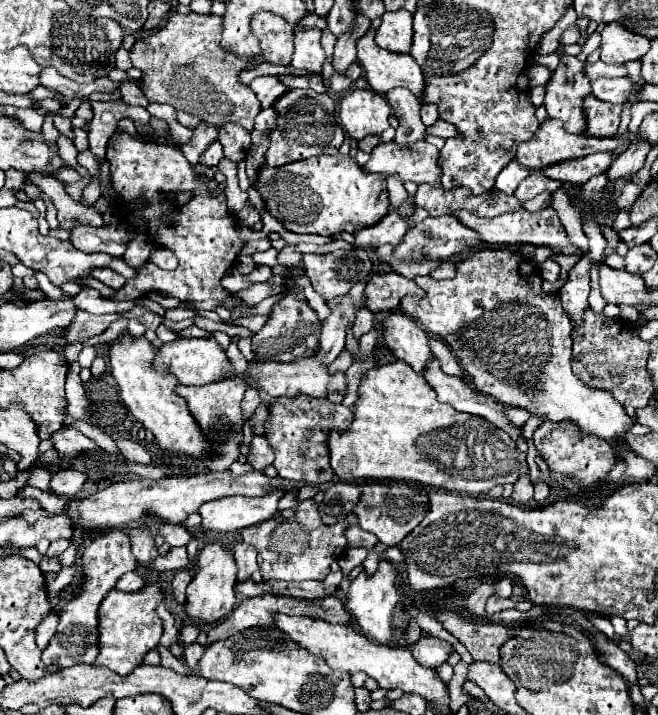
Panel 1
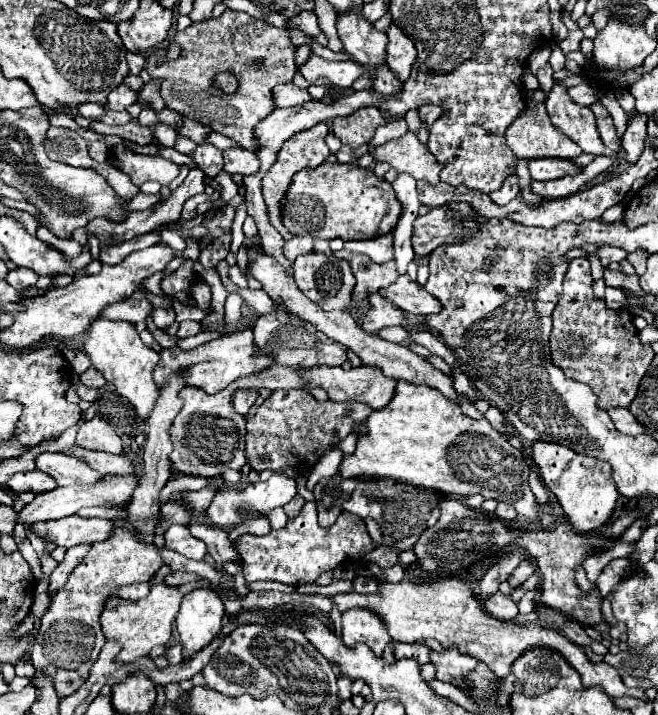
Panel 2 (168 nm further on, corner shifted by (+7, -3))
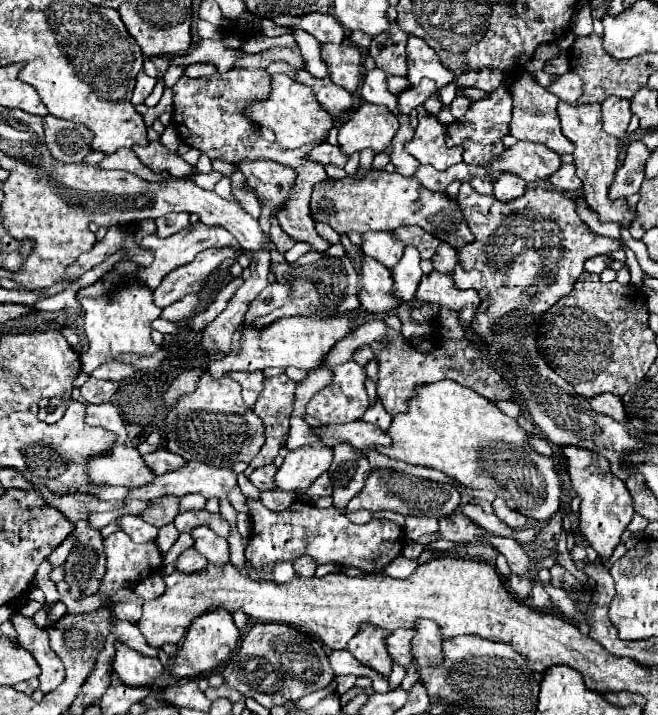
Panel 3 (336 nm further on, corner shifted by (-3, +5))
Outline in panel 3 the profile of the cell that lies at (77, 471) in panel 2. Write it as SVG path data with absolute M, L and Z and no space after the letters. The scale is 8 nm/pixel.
M113 446L111 450L91 456L85 462L85 476L93 484L109 486L143 486L155 478L137 452L131 446Z

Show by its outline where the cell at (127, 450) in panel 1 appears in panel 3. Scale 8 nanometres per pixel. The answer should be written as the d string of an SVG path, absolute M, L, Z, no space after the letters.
M105 402L105 404L99 404L99 406L93 406L93 404L87 406L87 418L85 418L85 422L89 426L101 426L101 428L113 432L117 436L115 446L127 442L125 422L123 422L119 410L111 402Z

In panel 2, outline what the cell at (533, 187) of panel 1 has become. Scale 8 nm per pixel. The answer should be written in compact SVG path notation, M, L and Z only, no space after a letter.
M595 158L591 164L587 164L579 174L573 176L563 176L557 180L549 180L549 182L533 182L531 190L543 198L567 198L575 192L579 192L589 180L593 180L597 174L605 172L609 166L613 164L613 158Z

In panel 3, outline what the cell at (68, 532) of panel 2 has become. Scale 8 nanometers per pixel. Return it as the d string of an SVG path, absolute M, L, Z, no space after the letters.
M123 514L119 516L119 528L129 534L133 542L149 542L157 538L157 528L147 524L143 518L133 516L133 514Z

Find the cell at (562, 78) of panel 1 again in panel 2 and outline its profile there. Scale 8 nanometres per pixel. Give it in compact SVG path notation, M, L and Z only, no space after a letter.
M555 84L547 96L547 112L551 118L551 124L561 130L567 138L571 138L579 148L593 156L613 156L609 148L599 138L595 114L591 108L581 108L575 102L569 102L567 88L561 84Z

